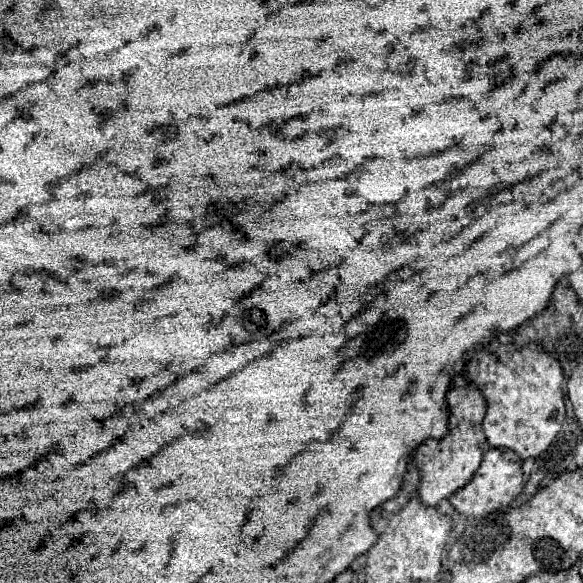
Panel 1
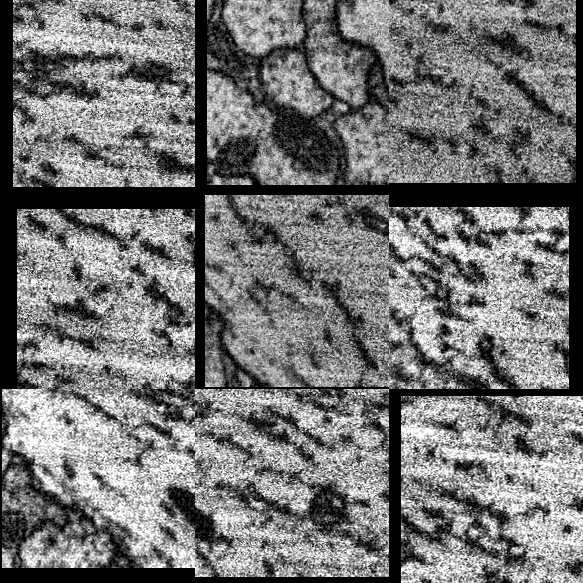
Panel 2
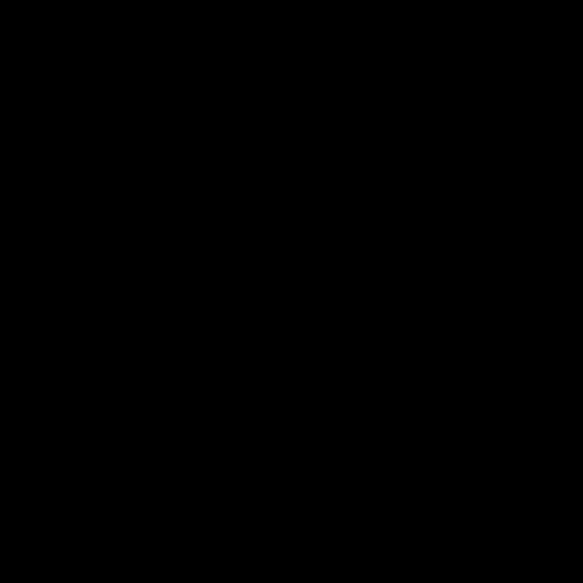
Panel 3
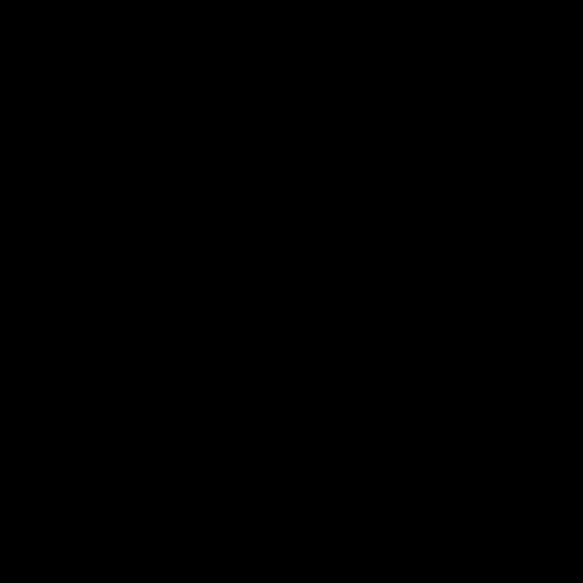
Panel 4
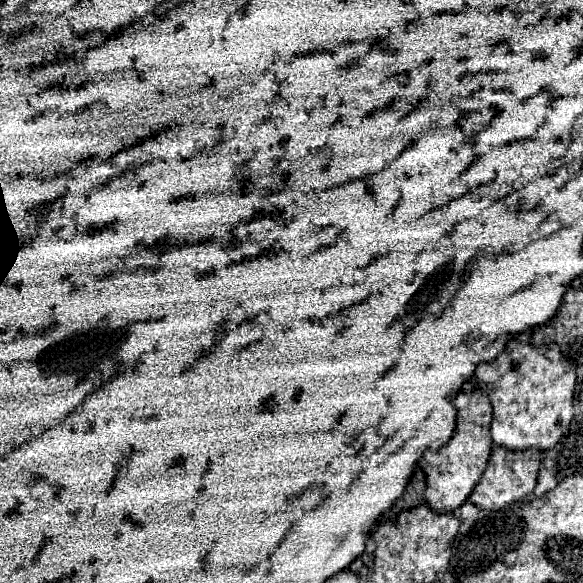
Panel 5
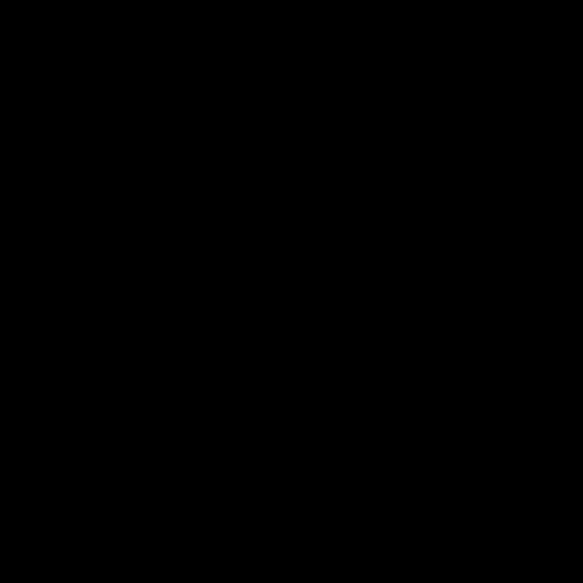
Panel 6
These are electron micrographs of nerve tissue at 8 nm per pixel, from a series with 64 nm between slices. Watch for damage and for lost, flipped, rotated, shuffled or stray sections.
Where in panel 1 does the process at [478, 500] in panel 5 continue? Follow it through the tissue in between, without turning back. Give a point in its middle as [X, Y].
[498, 482]

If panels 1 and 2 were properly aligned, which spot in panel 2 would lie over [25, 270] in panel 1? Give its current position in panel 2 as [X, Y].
[181, 68]

